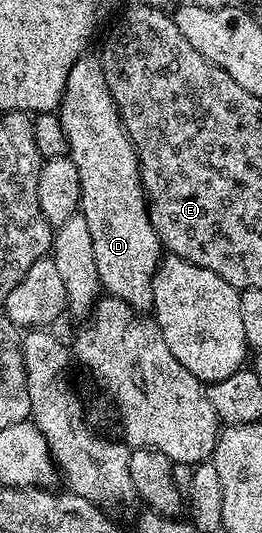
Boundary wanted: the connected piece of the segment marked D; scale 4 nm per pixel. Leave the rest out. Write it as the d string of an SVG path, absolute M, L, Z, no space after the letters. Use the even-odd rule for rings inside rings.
M86 53L78 61L74 61L74 69L70 69L70 77L66 77L66 89L60 98L58 116L61 121L65 140L68 143L67 156L74 161L78 169L78 181L80 182L80 210L79 214L86 217L86 225L90 225L90 241L94 241L94 265L98 265L98 277L101 288L107 294L116 299L121 299L126 305L132 307L137 313L148 313L152 309L152 278L160 265L162 248L158 233L154 233L154 225L148 216L148 201L144 198L144 187L140 184L140 162L136 156L130 137L124 132L124 126L120 124L120 114L114 105L114 97L110 97L110 85L106 85L106 77L102 73L102 65L95 54Z

